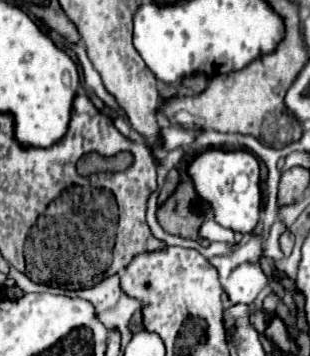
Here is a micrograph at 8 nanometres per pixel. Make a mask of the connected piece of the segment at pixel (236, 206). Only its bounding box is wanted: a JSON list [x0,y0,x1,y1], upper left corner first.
[189,149,261,233]

